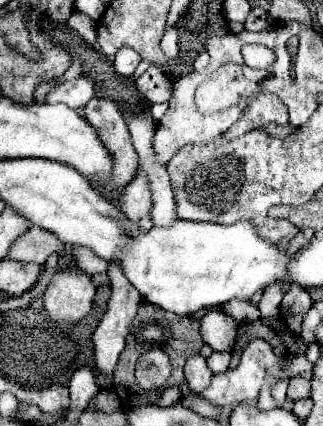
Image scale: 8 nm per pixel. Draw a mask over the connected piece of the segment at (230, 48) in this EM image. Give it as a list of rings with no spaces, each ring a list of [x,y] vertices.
[[[243,30],[241,34],[225,34],[225,36],[211,36],[207,42],[207,52],[211,54],[209,72],[215,72],[215,66],[223,66],[227,62],[243,64],[241,48],[245,44],[257,44],[257,32]]]

